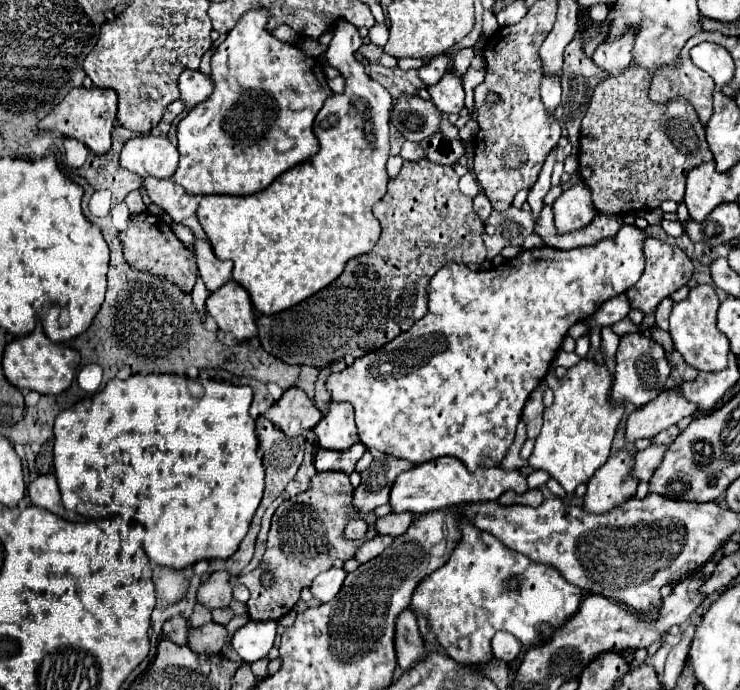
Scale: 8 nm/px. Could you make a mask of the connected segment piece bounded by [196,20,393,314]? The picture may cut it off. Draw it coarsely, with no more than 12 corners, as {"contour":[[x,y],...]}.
{"contour":[[338,20],[348,75],[320,152],[196,216],[260,314],[326,288],[380,238],[388,90]]}

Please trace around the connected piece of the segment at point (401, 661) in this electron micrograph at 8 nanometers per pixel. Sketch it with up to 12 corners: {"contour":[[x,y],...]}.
{"contour":[[404,608],[396,618],[398,666],[410,670],[426,654],[416,616]]}

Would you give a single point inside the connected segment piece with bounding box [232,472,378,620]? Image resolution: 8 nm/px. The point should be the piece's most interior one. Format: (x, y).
(307, 536)

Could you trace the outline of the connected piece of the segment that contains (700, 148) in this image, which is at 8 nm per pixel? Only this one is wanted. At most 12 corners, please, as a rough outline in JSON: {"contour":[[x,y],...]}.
{"contour":[[632,64],[596,86],[578,174],[600,214],[682,202],[712,160],[682,96]]}

